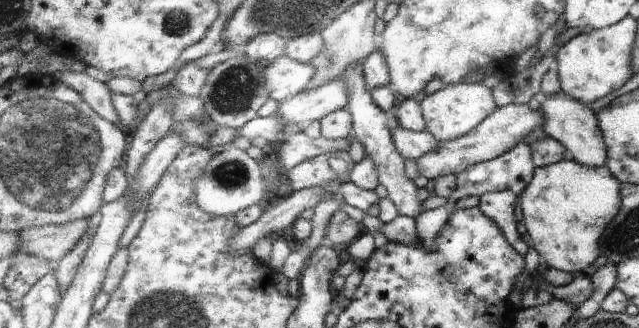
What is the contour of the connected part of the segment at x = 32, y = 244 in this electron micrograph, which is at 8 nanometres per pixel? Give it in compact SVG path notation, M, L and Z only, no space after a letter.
M81 218L75 222L67 222L67 224L25 229L21 232L23 236L21 251L56 263L79 244L79 240L91 226L91 221L92 218Z

